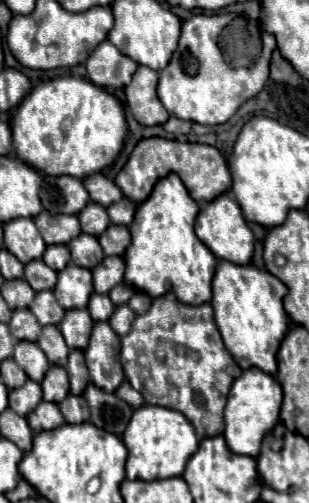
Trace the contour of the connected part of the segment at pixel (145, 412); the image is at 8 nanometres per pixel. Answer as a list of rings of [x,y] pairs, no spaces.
[[[144,404],[134,410],[122,440],[128,448],[126,460],[126,478],[128,480],[158,480],[180,476],[186,460],[198,450],[198,436],[192,424],[178,412],[164,406]]]

